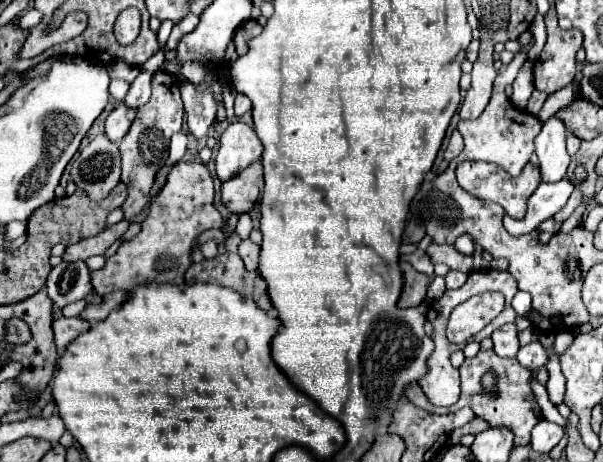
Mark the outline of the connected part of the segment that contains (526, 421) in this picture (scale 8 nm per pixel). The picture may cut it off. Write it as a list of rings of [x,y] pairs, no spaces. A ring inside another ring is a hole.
[[[494,349],[490,351],[478,351],[478,355],[474,359],[466,359],[462,365],[460,365],[460,387],[462,387],[462,393],[460,393],[460,399],[458,403],[454,403],[452,407],[436,407],[428,401],[428,397],[424,395],[422,387],[420,385],[410,385],[408,387],[408,393],[406,397],[418,405],[420,409],[428,411],[432,414],[448,414],[458,411],[464,407],[470,407],[476,417],[484,419],[490,427],[498,427],[498,425],[506,425],[512,429],[514,433],[514,443],[516,445],[530,445],[530,431],[536,423],[542,421],[542,413],[540,413],[540,407],[536,403],[536,397],[534,397],[534,391],[532,391],[532,371],[524,369],[516,359],[502,359],[494,353]],[[492,371],[496,375],[496,383],[500,381],[500,385],[496,387],[496,397],[490,397],[484,389],[482,389],[482,377]]]

